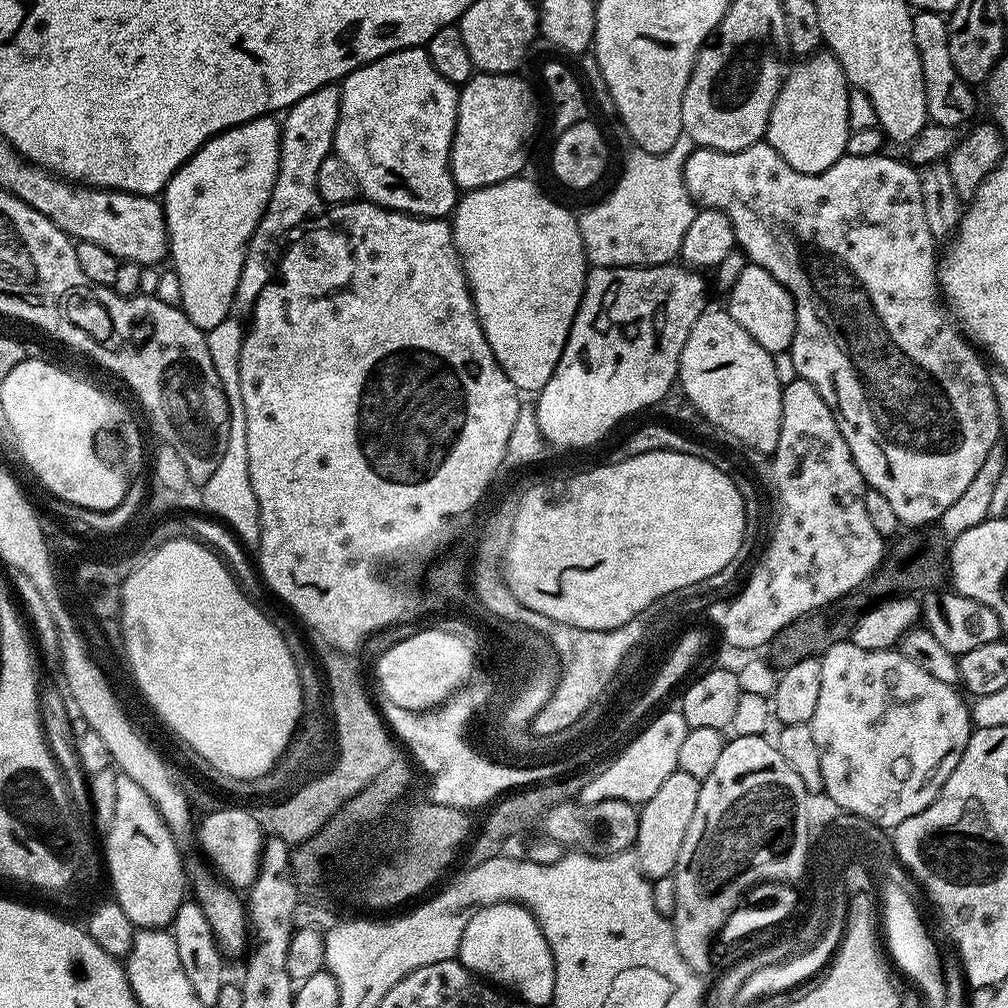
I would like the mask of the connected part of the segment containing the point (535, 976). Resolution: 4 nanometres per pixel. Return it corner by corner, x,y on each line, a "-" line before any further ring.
511,902
485,904
483,908
476,909
465,928
465,933
462,934
458,959
477,977
501,989
509,988
504,989
509,993
517,992
512,994
521,1001
524,999
528,1004
546,1004
546,1006
552,1004
556,963
550,946
542,934
540,923
522,904

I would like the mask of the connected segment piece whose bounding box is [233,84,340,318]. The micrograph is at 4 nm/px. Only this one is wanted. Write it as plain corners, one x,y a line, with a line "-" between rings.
327,84
314,94
306,94
297,104
287,109
280,124
280,160
279,174
275,179
270,202
259,220
256,232
248,244
246,260
243,262
241,277
235,290
233,313
240,318
247,317
255,307
262,290
271,283
274,276
274,264
270,262
270,252
282,234
298,225
306,218
315,219
324,203
318,194
318,171
330,155
333,155
332,143
338,126
340,113
340,88
336,84

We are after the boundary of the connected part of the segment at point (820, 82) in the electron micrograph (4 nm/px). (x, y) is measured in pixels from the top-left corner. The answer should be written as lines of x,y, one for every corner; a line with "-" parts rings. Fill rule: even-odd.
821,50
807,58
796,62
787,69
784,83
780,85
780,93
770,110
766,142
794,170
802,174
817,176
825,172
834,162
838,162
848,151
848,93
850,85
844,76
842,66
836,57
827,50

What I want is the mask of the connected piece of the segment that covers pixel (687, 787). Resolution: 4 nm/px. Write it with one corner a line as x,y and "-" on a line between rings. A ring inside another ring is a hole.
677,770
670,774
670,778
666,778
666,782
662,782
662,786
658,786
654,798
644,801
639,809
640,821
634,845
634,860
640,873
648,877
649,881
671,877
675,873
678,850
682,850
682,838
686,834
686,826
690,826
699,793
700,781

